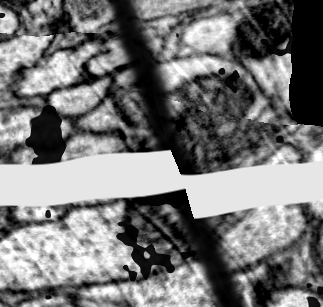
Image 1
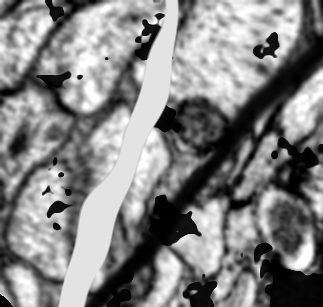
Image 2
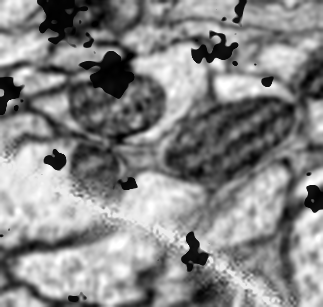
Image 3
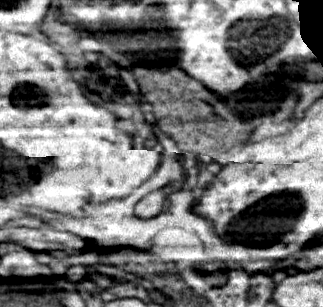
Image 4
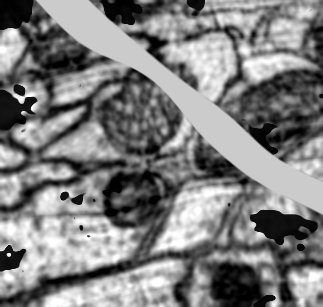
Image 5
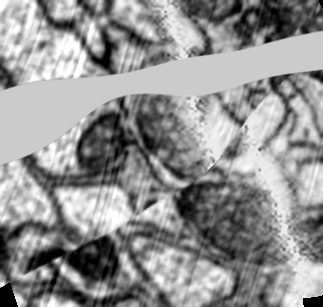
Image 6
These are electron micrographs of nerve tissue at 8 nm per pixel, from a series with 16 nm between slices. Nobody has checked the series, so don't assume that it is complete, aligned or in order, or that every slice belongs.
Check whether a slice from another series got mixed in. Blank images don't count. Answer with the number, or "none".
4

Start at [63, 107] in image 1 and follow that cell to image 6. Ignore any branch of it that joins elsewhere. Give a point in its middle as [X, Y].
[126, 10]

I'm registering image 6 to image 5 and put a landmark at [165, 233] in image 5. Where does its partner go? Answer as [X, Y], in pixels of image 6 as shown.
[75, 193]

